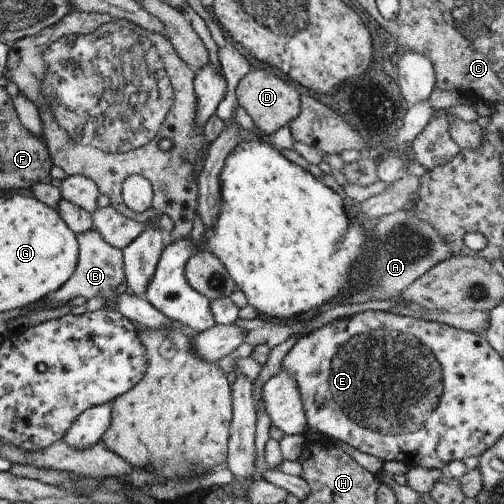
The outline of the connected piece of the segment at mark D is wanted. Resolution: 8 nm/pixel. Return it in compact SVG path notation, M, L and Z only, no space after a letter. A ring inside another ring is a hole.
M256 67L251 68L248 74L245 74L237 86L235 86L235 99L237 105L247 113L255 127L261 132L269 135L291 122L299 113L300 96L297 90L281 80L279 76L272 71L259 70Z

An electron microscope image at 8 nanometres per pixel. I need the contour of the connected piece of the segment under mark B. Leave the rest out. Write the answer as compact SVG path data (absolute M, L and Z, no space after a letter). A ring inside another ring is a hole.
M93 228L77 234L76 240L78 255L73 274L51 296L43 297L43 304L46 308L55 308L55 306L61 306L75 296L83 296L86 300L93 297L104 297L107 301L106 305L112 307L116 297L113 291L124 282L121 249L107 244Z

